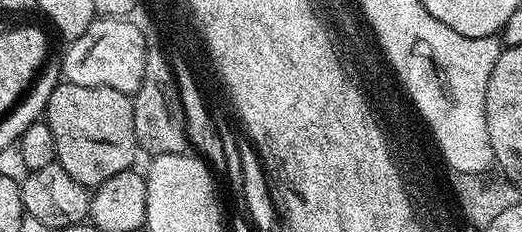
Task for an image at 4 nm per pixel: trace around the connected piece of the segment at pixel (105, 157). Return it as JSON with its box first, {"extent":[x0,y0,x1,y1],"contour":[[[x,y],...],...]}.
{"extent":[45,81,141,188],"contour":[[[60,81],[45,111],[45,121],[53,128],[53,140],[57,140],[57,165],[88,188],[96,188],[111,176],[132,169],[135,157],[141,154],[133,128],[134,115],[132,95],[113,92],[113,88],[85,88]]]}

